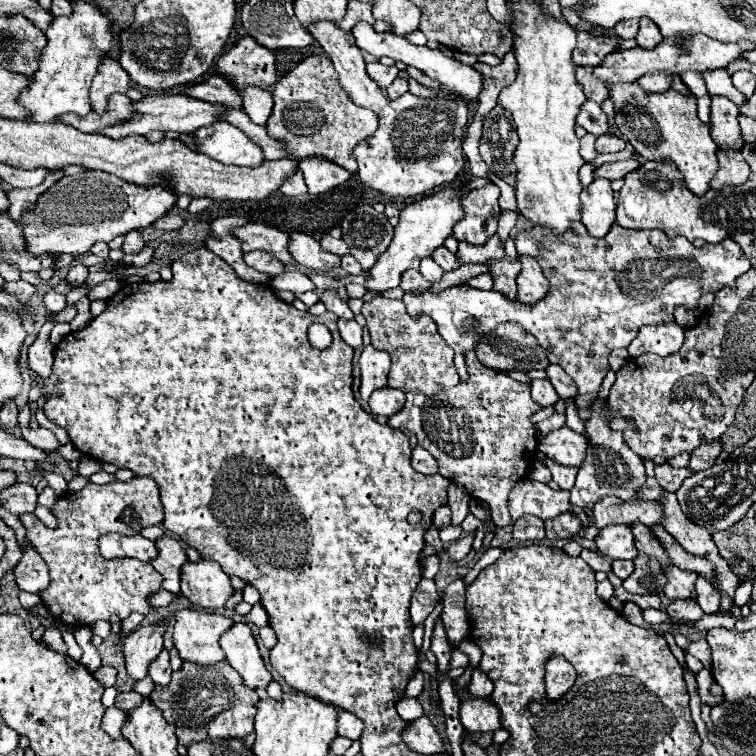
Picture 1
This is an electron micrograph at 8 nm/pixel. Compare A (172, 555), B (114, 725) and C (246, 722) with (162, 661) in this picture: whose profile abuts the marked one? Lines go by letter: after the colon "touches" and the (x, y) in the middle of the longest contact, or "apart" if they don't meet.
A: apart
B: apart
C: touches (165, 684)

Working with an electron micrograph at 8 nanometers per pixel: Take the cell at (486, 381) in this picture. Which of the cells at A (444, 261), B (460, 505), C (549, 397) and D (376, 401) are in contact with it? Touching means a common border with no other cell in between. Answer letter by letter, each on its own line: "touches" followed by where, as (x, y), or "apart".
A: apart
B: touches (463, 488)
C: touches (532, 398)
D: touches (401, 407)

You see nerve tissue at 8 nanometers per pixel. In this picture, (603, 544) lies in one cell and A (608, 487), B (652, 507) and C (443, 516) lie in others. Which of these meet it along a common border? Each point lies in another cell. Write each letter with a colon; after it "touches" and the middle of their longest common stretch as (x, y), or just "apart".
A: apart
B: touches (614, 524)
C: apart

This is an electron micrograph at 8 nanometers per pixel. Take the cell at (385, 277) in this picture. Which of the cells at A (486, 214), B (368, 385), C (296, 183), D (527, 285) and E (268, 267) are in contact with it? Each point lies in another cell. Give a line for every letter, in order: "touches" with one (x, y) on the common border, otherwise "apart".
A: touches (463, 212)
B: apart
C: apart
D: apart
E: apart

